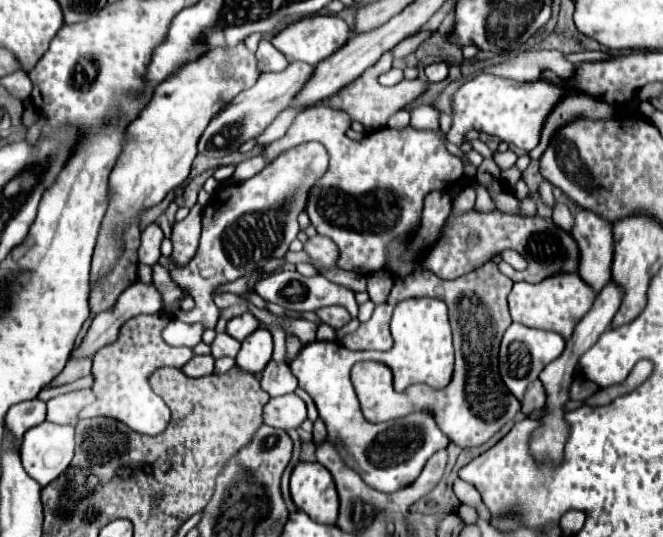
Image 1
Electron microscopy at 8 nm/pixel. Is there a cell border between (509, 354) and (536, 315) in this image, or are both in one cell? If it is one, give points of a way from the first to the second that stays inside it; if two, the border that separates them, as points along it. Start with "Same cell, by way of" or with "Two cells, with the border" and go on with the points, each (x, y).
Two cells, with the border (511, 322), (521, 323), (526, 325), (526, 327), (554, 331), (554, 333), (561, 335), (566, 342)

